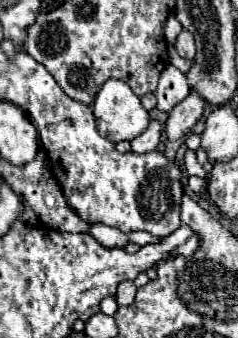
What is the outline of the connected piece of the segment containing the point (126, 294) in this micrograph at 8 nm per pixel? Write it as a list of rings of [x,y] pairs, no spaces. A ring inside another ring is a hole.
[[[120,282],[118,292],[116,292],[116,302],[118,306],[130,306],[136,296],[136,286],[134,282]]]

